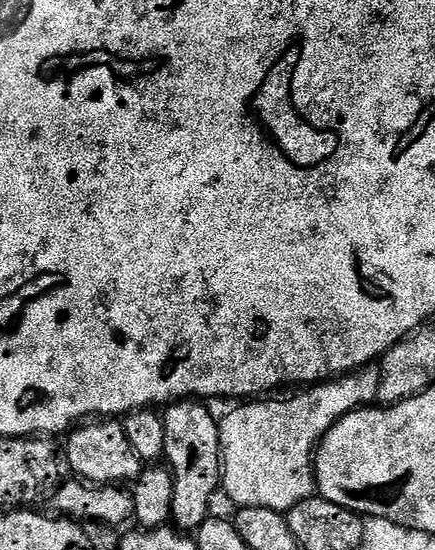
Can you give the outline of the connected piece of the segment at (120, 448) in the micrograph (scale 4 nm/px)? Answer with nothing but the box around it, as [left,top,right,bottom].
[62,417,142,485]

